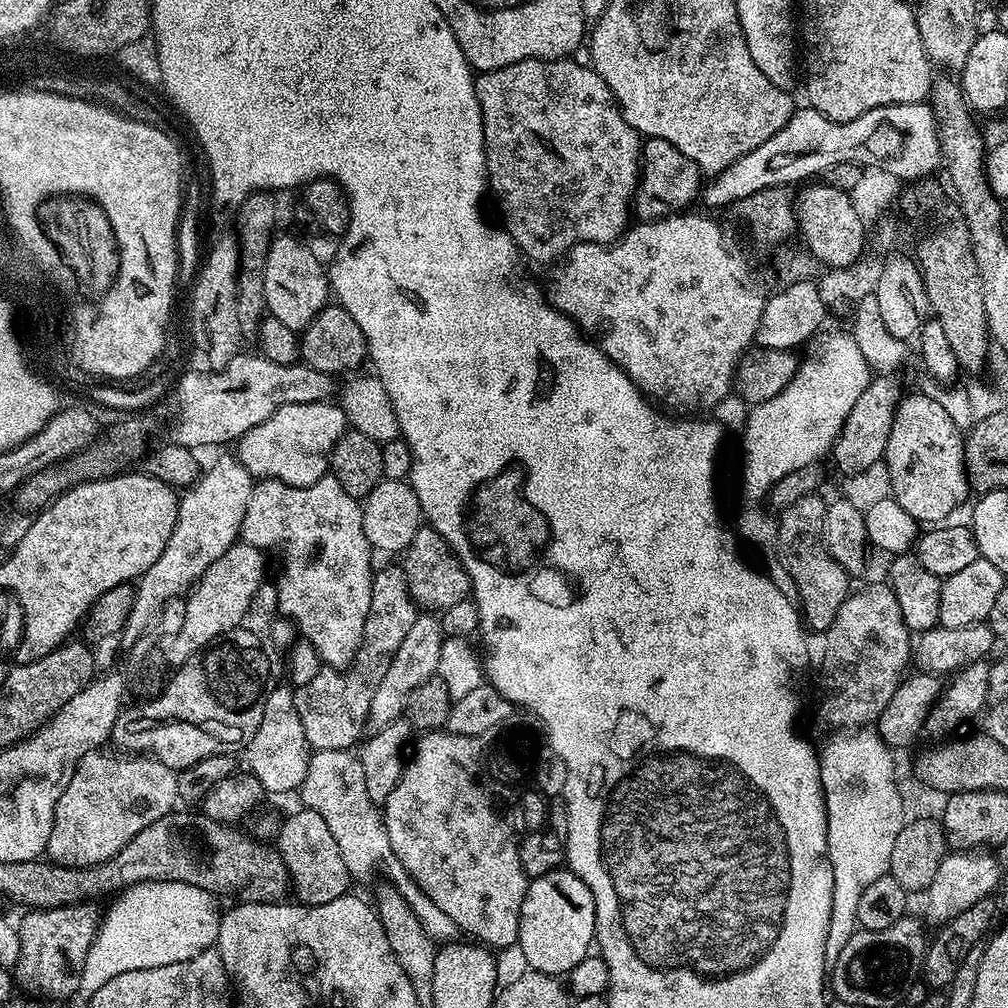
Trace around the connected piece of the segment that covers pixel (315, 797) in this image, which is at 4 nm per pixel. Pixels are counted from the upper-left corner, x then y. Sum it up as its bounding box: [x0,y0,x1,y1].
[298,748,457,942]

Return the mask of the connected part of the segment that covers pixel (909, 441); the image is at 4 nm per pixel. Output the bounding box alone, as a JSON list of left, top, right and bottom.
[882,395,970,526]

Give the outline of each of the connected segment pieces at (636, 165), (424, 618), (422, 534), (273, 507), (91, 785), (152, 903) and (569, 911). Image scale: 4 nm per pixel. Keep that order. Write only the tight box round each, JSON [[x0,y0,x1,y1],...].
[[475,58,642,264],[366,614,446,730],[402,526,472,610],[239,474,374,670],[47,751,177,868],[80,880,222,994],[518,870,596,977]]

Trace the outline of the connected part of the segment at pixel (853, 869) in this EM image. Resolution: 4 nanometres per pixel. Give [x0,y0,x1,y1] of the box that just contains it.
[820,726,904,962]

